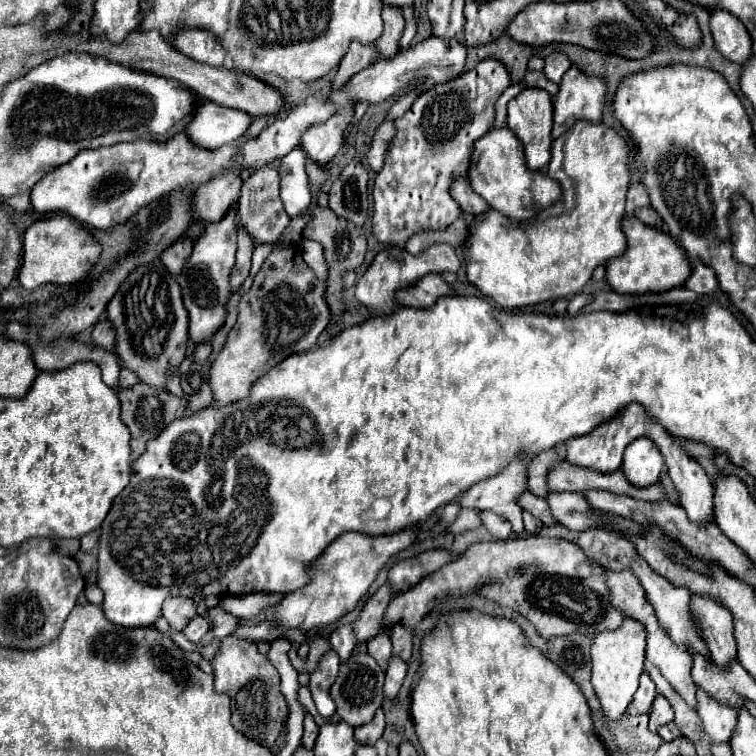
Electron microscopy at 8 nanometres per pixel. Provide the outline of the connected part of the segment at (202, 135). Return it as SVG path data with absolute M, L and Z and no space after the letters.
M200 99L194 109L194 119L186 125L184 133L190 137L192 145L214 151L242 137L248 125L250 117L244 111Z

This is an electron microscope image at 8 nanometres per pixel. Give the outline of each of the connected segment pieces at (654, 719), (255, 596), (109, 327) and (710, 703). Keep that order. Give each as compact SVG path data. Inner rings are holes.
M658 695L656 701L654 701L654 705L652 705L652 711L650 711L650 723L648 723L648 729L650 729L652 733L656 733L662 725L670 723L672 719L674 719L674 713L672 713L670 703L668 703L662 695Z
M250 593L244 597L222 597L220 609L234 617L254 617L260 613L260 609L274 607L282 599L282 593Z
M100 319L96 325L94 325L94 331L92 331L92 339L98 347L106 349L106 351L116 351L116 329L114 325L108 321L108 319Z
M698 697L698 715L704 723L710 741L728 741L736 725L736 711L730 705L722 705L714 697Z

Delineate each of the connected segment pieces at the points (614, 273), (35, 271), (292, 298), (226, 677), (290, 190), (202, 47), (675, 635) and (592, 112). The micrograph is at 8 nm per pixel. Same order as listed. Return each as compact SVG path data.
M626 217L622 221L622 229L628 239L628 249L624 255L610 259L606 265L606 279L616 293L624 293L624 295L626 293L642 295L642 293L650 293L650 291L660 293L660 291L668 291L672 287L680 287L688 281L688 277L692 273L690 261L686 257L686 251L676 243L676 239L672 235L668 235L666 231L650 229L636 217Z
M56 215L56 219L40 219L32 223L24 233L24 255L18 281L24 289L36 289L42 283L72 285L84 281L98 263L100 253L100 243L70 215Z
M298 245L292 247L276 247L262 263L258 275L254 277L252 287L240 297L238 305L238 321L234 329L234 337L228 337L222 351L218 353L212 369L210 369L210 387L214 393L214 405L228 405L242 401L250 395L250 387L266 375L274 365L286 359L292 353L310 351L316 347L320 333L330 323L330 311L324 301L324 283L314 275L314 271L304 263L302 249Z
M236 637L222 639L222 649L212 661L214 667L214 689L216 693L226 693L232 709L232 725L242 735L254 739L264 747L272 747L280 735L282 723L288 717L288 705L280 693L280 675L274 665L268 663L264 655L258 653L256 643Z
M302 145L298 149L292 149L286 157L282 157L278 171L280 171L280 197L284 203L284 209L290 217L298 217L306 213L310 207L312 195L308 187L308 177L304 171L304 161L306 161L306 151Z
M182 29L182 33L176 35L174 47L186 57L210 67L222 67L226 57L224 47L218 43L218 39L210 31Z
M638 559L634 565L632 565L632 571L634 575L640 579L644 591L646 591L646 597L648 601L654 605L656 613L658 613L658 619L660 619L660 625L670 633L672 641L682 645L682 647L692 647L694 651L706 655L706 645L702 645L702 639L694 627L694 623L690 621L690 615L688 615L688 601L690 601L690 591L688 589L682 589L682 587L674 587L666 577L658 575L656 571L650 569L650 565L644 561L644 559Z
M570 67L560 81L560 91L554 101L554 129L552 137L560 137L578 119L602 121L604 99L606 99L606 79L598 75L586 75L578 67Z

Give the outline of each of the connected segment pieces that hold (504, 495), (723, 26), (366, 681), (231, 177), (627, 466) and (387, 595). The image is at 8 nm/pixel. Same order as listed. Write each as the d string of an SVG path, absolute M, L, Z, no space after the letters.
M516 457L496 473L494 477L482 479L460 495L460 505L476 511L494 511L500 517L506 517L514 533L524 531L522 527L522 509L518 507L518 497L526 491L526 465L530 457Z
M712 11L710 29L714 35L716 49L732 63L746 65L752 57L752 41L746 27L728 11Z
M368 653L350 655L348 661L340 665L338 679L330 689L330 695L336 703L336 713L340 715L340 719L346 721L350 727L360 727L364 723L370 723L370 719L374 717L374 713L380 709L384 701L382 685L384 685L384 673Z
M224 173L200 185L194 195L194 219L214 223L220 221L230 207L238 203L242 177L238 173Z
M640 437L626 449L622 471L632 485L648 487L652 483L658 483L662 465L664 457L660 449L654 445L654 441Z
M382 585L380 591L376 591L364 605L364 609L360 611L358 619L352 623L354 625L354 637L358 643L368 641L372 637L376 637L378 633L384 631L384 623L382 623L382 615L388 607L392 599L392 591L390 585Z

